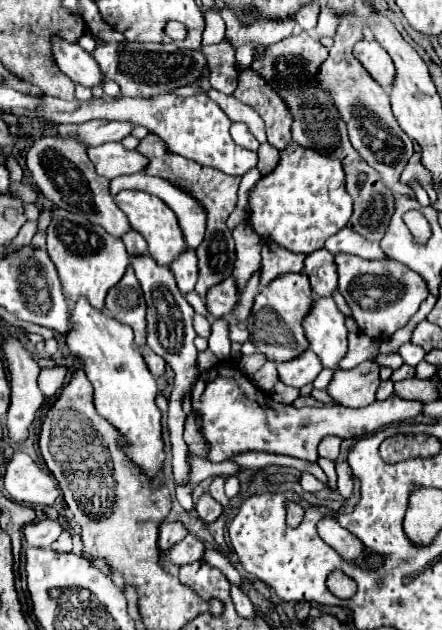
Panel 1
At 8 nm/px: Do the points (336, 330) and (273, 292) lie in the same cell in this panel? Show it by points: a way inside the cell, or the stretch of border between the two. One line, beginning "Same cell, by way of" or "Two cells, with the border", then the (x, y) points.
Two cells, with the border (309, 348), (302, 323), (316, 297)

